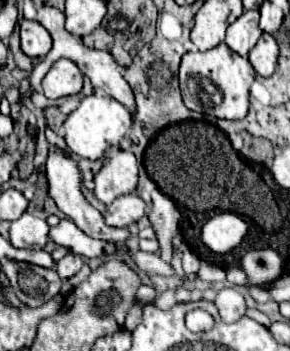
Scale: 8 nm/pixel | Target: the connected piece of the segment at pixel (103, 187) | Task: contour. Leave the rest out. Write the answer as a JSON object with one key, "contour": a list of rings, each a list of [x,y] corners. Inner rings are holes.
{"contour":[[[120,150],[110,156],[94,176],[94,194],[100,202],[110,204],[122,194],[130,194],[138,186],[138,162],[132,152]]]}

